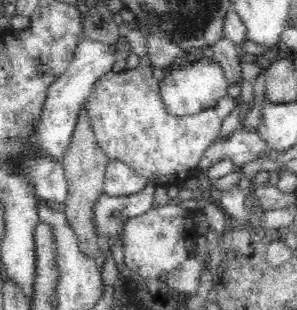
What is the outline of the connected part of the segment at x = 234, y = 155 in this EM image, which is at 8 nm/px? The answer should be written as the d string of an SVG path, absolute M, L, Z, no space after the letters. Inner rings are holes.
M235 130L228 139L216 138L204 152L198 168L207 171L221 160L228 159L234 166L243 168L248 162L269 153L256 130Z

